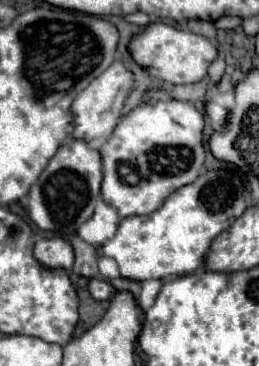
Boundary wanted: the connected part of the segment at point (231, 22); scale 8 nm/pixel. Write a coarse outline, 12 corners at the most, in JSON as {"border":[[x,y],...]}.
{"border":[[222,16],[214,23],[217,29],[231,30],[240,26],[239,17]]}

